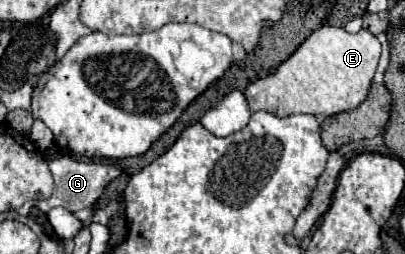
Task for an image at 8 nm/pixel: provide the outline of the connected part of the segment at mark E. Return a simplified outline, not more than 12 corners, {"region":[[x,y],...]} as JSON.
{"region":[[323,25],[247,85],[251,113],[337,115],[369,93],[381,43]]}

